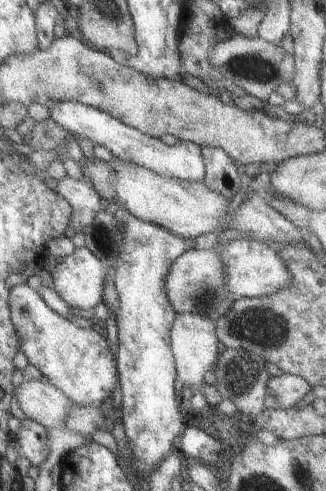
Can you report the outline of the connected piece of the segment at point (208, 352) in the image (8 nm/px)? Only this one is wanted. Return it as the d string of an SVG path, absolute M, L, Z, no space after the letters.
M191 312L176 313L171 323L169 333L169 348L171 350L173 364L175 366L175 376L182 382L182 386L191 388L194 393L199 393L203 386L203 376L207 370L215 364L219 356L220 347L215 336L214 323Z

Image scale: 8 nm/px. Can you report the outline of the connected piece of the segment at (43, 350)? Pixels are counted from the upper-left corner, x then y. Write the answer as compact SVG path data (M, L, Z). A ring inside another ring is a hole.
M20 283L10 287L7 304L11 324L18 333L19 351L41 376L61 390L78 407L93 406L107 400L117 382L116 362L100 328L79 328L49 309L35 289Z

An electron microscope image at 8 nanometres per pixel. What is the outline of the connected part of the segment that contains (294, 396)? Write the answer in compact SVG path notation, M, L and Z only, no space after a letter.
M291 373L269 377L264 390L265 407L267 409L291 408L307 394L309 389L308 382Z

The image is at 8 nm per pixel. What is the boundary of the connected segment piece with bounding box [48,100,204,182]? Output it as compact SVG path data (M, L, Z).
M59 100L48 109L50 119L71 134L83 136L92 144L99 144L111 152L112 156L142 166L159 176L177 178L185 181L201 181L204 175L204 162L200 155L200 145L187 141L179 141L173 145L165 145L160 139L149 137L135 128L131 128L115 118L78 102Z

